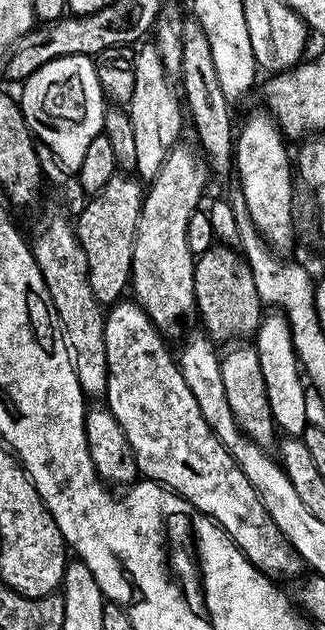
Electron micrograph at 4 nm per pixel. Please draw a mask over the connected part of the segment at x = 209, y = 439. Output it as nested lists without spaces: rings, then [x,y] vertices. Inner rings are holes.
[[[127,302],[114,304],[105,315],[105,353],[109,357],[105,403],[113,417],[121,421],[121,429],[125,429],[129,445],[133,445],[140,476],[163,484],[201,513],[211,516],[264,575],[302,576],[303,559],[277,529],[257,489],[249,485],[249,477],[241,473],[229,449],[209,429],[209,421],[201,417],[197,397],[185,385],[176,356],[167,348],[160,329],[137,302]]]

